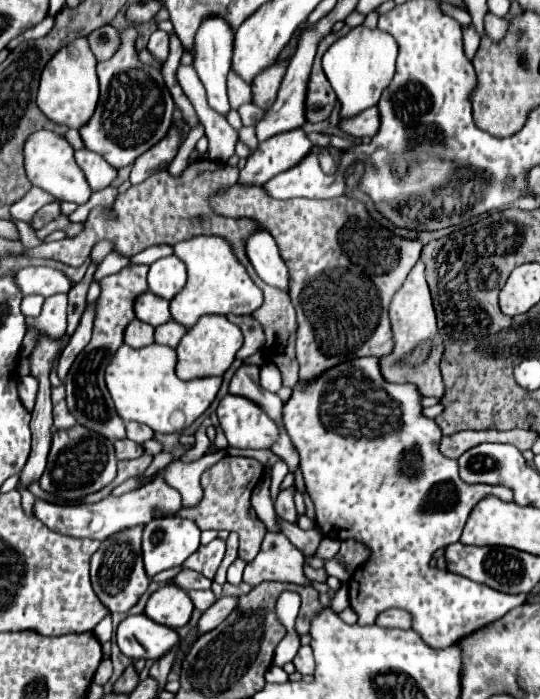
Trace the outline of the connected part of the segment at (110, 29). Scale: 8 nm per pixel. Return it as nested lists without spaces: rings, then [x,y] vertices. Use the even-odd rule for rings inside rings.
[[[110,24],[94,30],[90,36],[88,36],[88,44],[90,44],[90,50],[94,52],[96,60],[108,60],[110,56],[114,56],[118,52],[118,30]]]

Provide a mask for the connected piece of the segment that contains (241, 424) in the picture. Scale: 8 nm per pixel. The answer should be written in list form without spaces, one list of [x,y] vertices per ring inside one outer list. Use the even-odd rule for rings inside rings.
[[[234,394],[222,398],[218,420],[232,448],[270,448],[280,434],[278,424],[256,402]]]

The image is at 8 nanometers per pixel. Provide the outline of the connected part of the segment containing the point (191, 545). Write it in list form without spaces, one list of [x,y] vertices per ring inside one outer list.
[[[170,516],[156,518],[144,526],[142,556],[148,576],[180,566],[200,546],[200,528],[196,522]]]

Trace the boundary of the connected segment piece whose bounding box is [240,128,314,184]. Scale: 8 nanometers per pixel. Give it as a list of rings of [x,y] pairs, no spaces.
[[[300,128],[272,136],[260,142],[258,150],[250,154],[244,170],[240,172],[240,182],[264,184],[282,170],[290,170],[290,166],[302,162],[312,148],[314,144]]]

